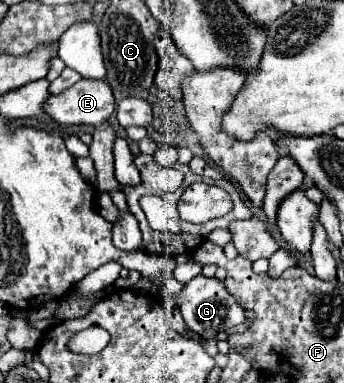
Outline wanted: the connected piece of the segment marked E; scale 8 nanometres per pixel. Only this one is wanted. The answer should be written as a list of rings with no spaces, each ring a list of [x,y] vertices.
[[[81,79],[59,95],[49,95],[45,113],[61,125],[101,125],[115,109],[111,87],[101,79]]]

